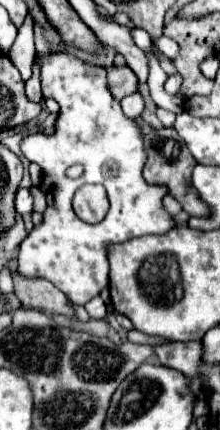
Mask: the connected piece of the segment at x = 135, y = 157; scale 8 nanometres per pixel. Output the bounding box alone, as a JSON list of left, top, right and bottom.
[16,51,176,305]

